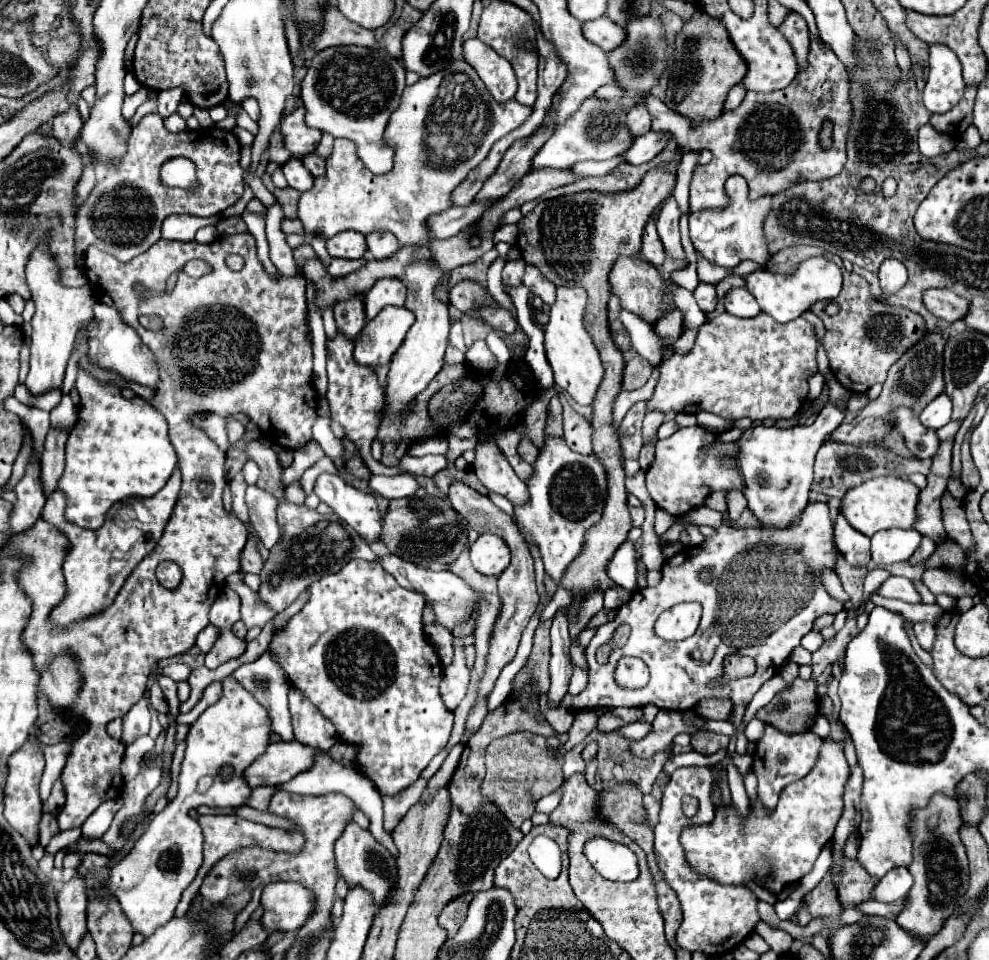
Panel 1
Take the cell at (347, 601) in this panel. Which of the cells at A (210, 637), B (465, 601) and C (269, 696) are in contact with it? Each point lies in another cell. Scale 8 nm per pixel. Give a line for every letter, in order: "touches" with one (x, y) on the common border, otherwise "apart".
A: apart
B: touches (399, 584)
C: touches (280, 666)

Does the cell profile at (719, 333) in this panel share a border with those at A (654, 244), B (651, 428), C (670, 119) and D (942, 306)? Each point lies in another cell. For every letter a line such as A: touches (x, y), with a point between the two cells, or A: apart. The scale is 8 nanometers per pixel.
A: apart
B: touches (655, 410)
C: apart
D: apart

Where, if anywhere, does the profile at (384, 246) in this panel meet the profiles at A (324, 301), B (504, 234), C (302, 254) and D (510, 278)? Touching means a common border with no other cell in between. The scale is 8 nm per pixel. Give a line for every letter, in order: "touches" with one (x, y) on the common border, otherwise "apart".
A: touches (386, 257)
B: apart
C: apart
D: apart

